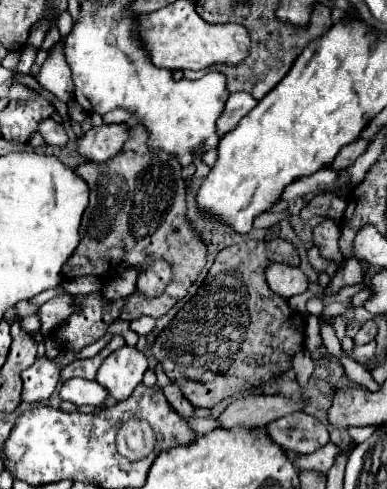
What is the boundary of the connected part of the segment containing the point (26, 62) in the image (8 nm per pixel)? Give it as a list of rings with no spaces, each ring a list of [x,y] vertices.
[[[30,45],[24,46],[21,53],[21,60],[19,61],[19,64],[17,66],[18,72],[21,72],[23,74],[30,73],[38,50],[39,49],[34,49],[33,47],[30,47]]]

